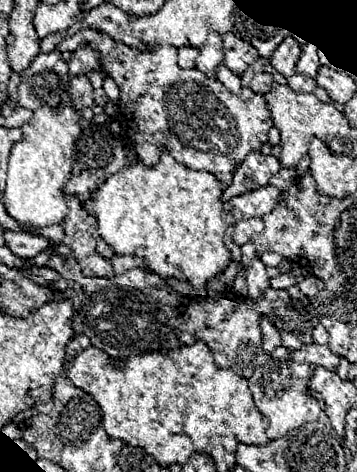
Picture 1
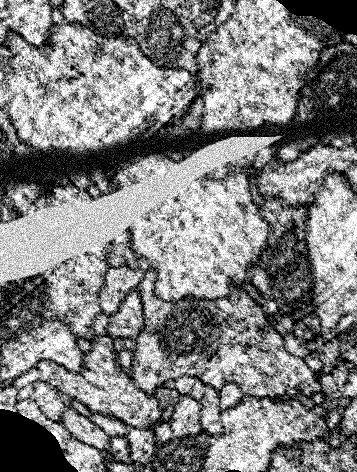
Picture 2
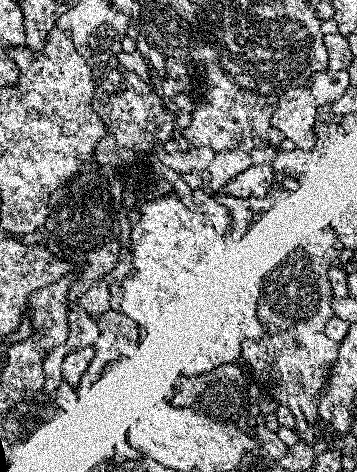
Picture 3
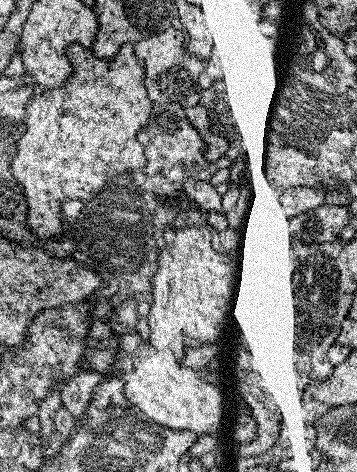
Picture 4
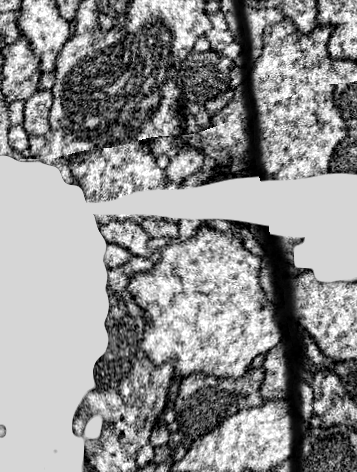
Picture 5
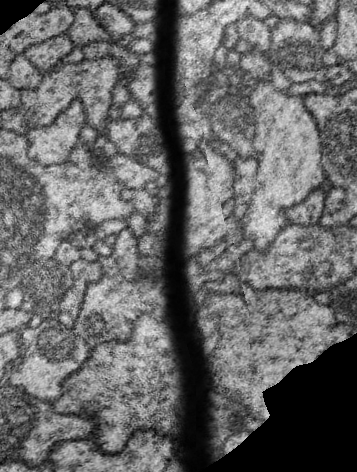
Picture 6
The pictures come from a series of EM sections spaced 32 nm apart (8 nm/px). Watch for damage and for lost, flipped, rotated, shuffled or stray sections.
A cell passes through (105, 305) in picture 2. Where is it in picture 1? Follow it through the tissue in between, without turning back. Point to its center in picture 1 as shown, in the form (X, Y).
(258, 202)

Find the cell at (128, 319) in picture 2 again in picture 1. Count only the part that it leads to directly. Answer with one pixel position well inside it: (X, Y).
(257, 169)

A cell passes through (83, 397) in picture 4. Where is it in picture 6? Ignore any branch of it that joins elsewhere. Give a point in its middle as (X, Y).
(308, 211)

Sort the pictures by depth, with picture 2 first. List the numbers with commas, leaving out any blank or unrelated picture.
2, 5, 3, 1, 4, 6

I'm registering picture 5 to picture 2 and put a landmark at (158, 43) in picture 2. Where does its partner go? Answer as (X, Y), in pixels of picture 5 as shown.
(350, 155)

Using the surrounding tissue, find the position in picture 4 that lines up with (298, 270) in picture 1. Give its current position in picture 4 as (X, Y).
(240, 171)

